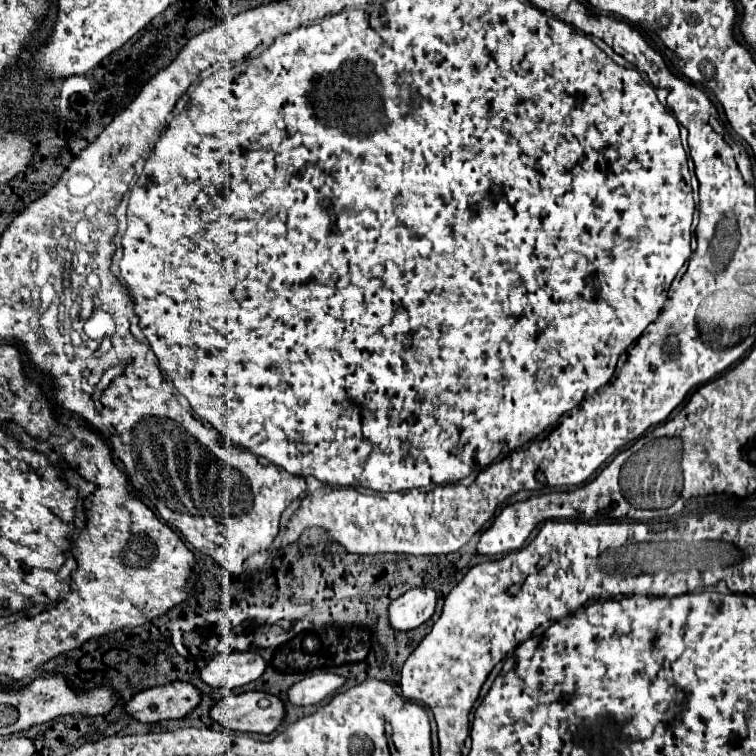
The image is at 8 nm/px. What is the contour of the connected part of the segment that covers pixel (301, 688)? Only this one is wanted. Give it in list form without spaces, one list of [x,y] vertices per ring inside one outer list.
[[[314,671],[306,675],[300,683],[292,685],[288,691],[288,699],[294,705],[316,705],[322,703],[328,695],[336,693],[346,679],[328,671]]]

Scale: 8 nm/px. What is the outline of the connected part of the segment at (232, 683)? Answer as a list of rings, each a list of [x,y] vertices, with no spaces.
[[[226,653],[214,657],[202,671],[200,677],[210,687],[236,689],[250,681],[256,681],[266,669],[264,659],[258,653]]]

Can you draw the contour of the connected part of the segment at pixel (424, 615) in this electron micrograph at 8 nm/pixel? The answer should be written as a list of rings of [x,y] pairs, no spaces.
[[[414,587],[390,605],[390,625],[398,631],[410,631],[434,615],[436,591],[430,587]]]

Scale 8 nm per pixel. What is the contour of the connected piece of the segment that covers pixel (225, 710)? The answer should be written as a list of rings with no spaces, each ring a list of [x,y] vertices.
[[[250,691],[222,699],[212,707],[210,717],[232,731],[270,735],[284,721],[284,713],[284,703],[276,695]]]

